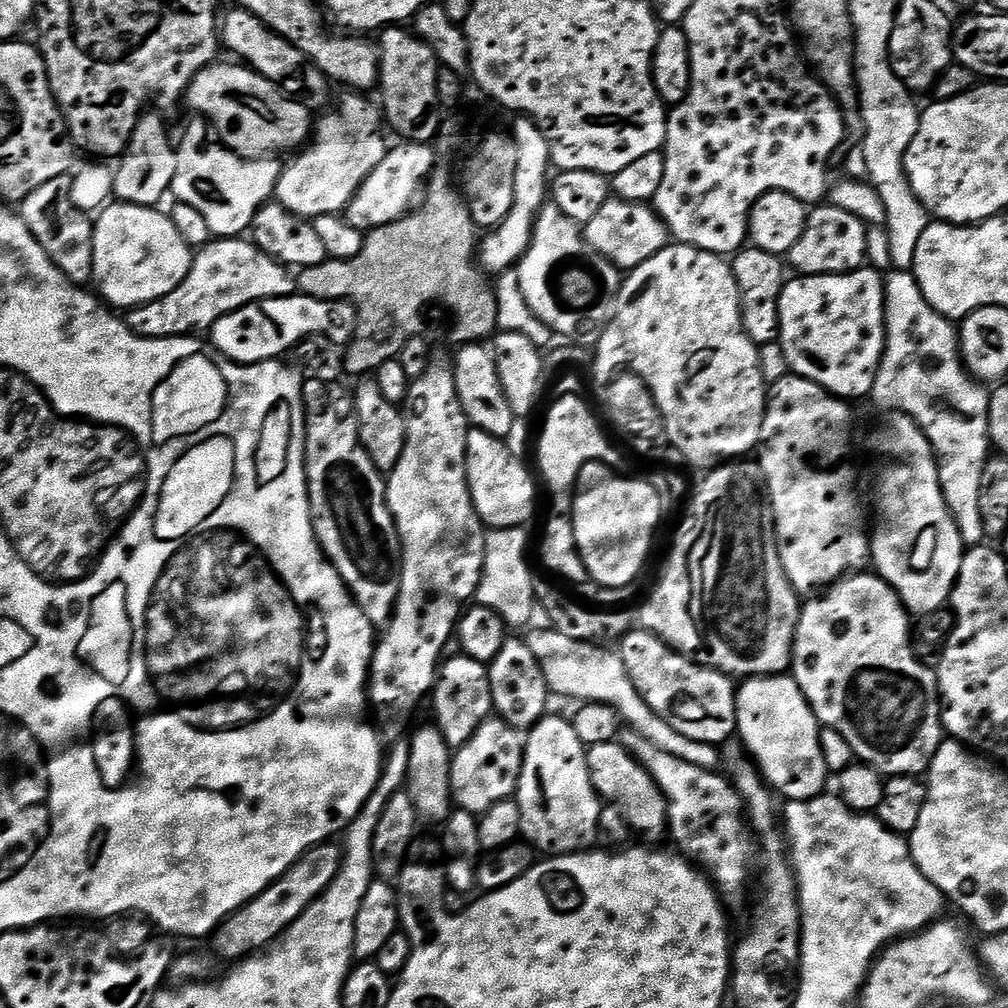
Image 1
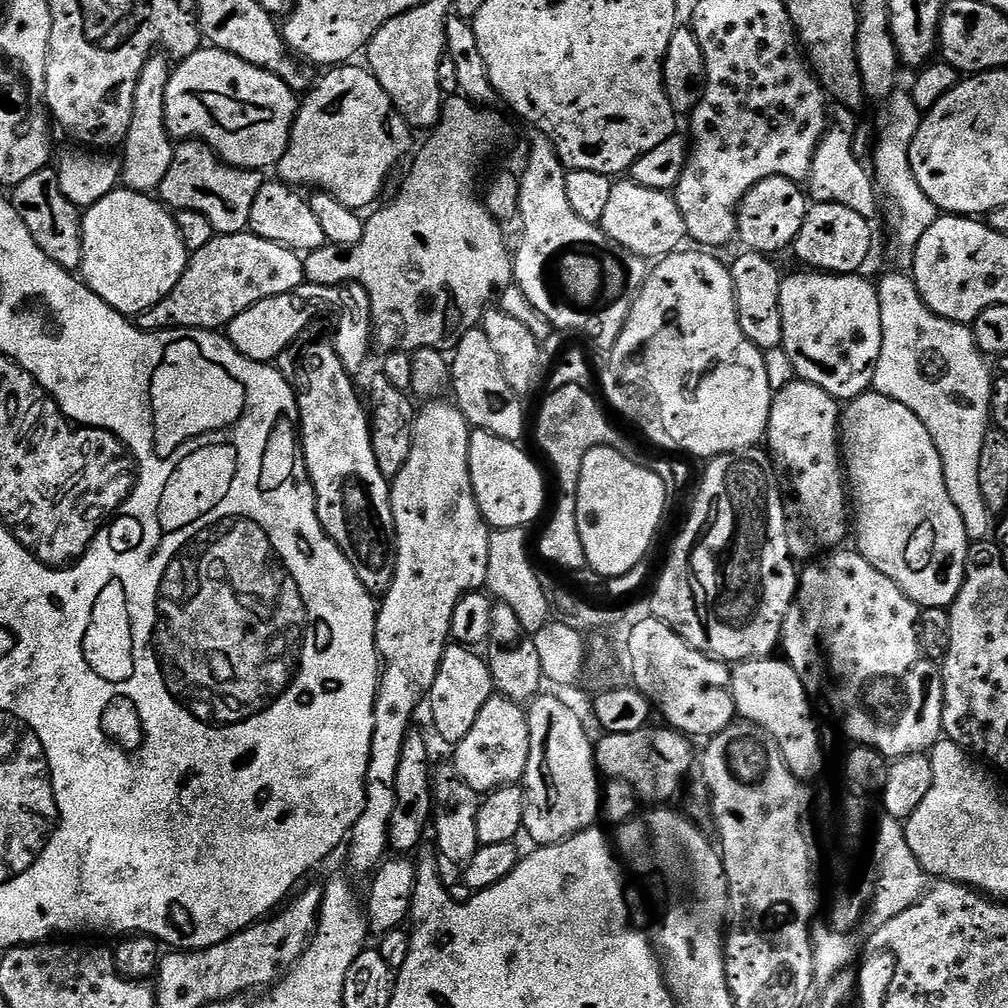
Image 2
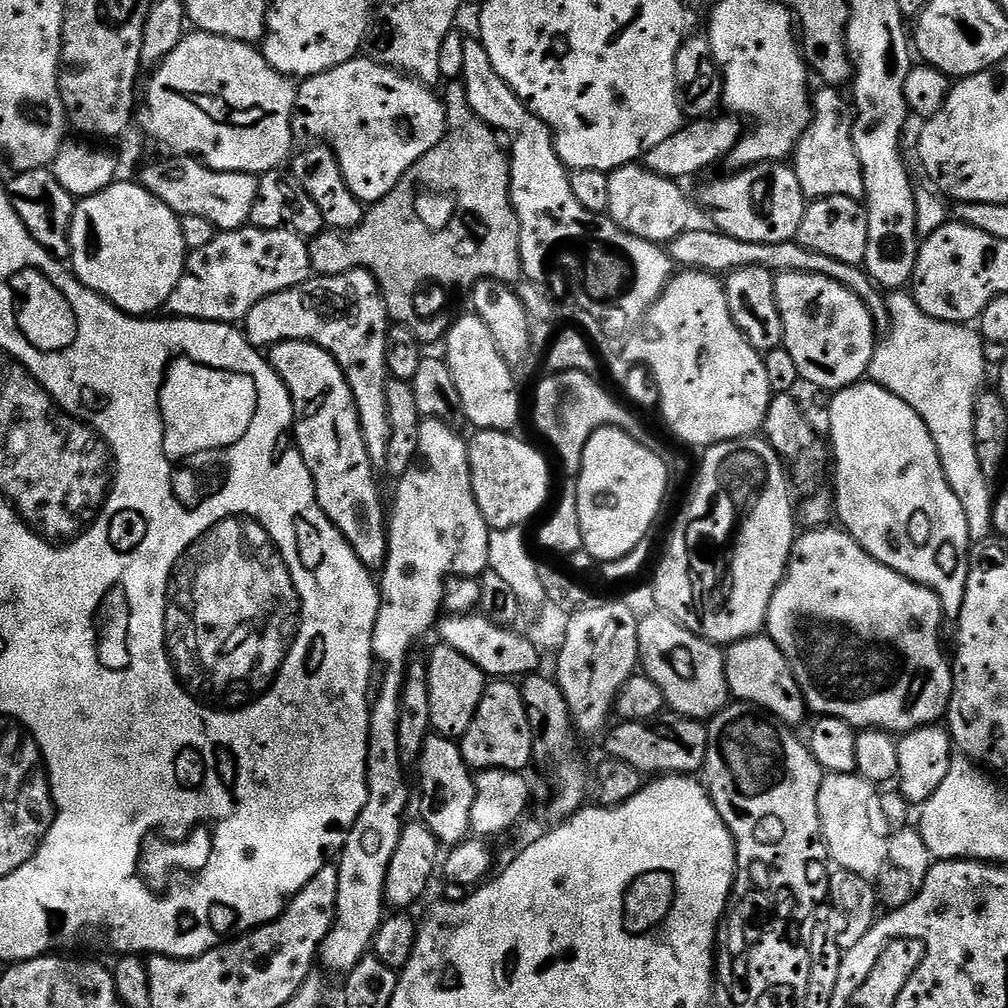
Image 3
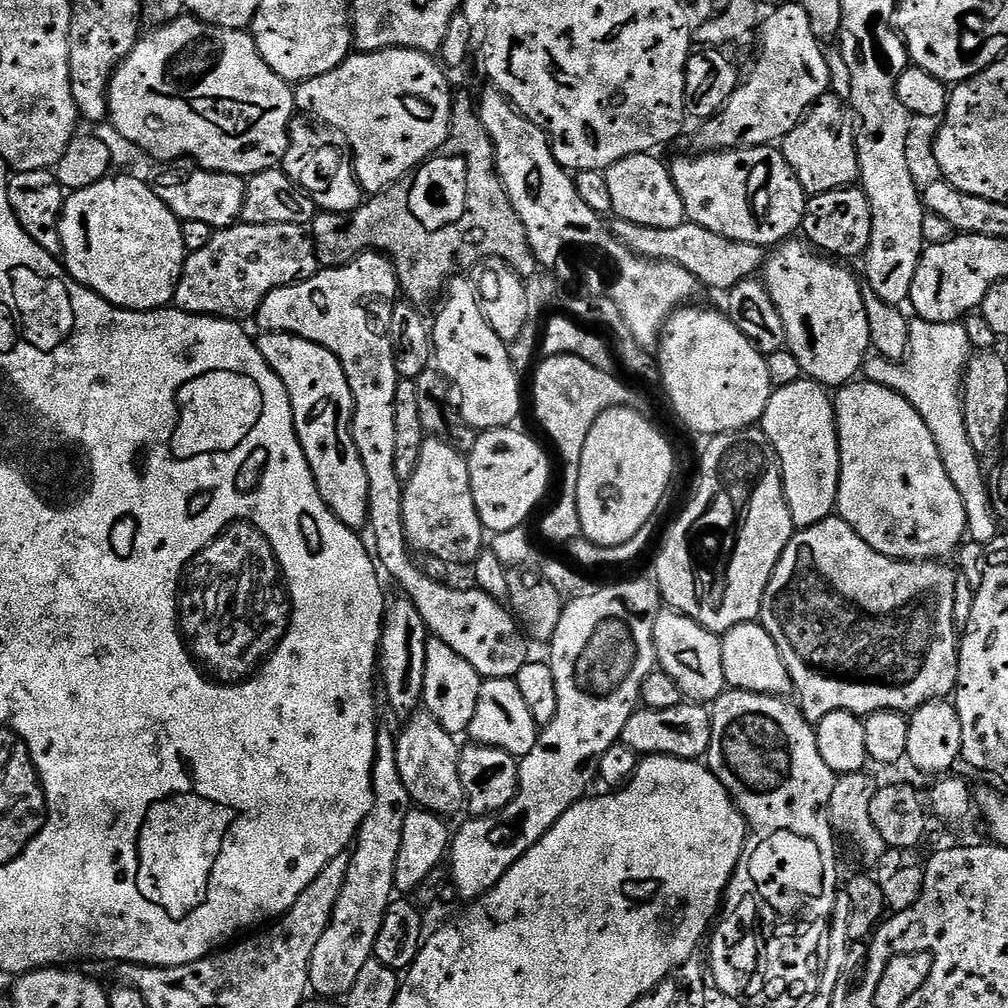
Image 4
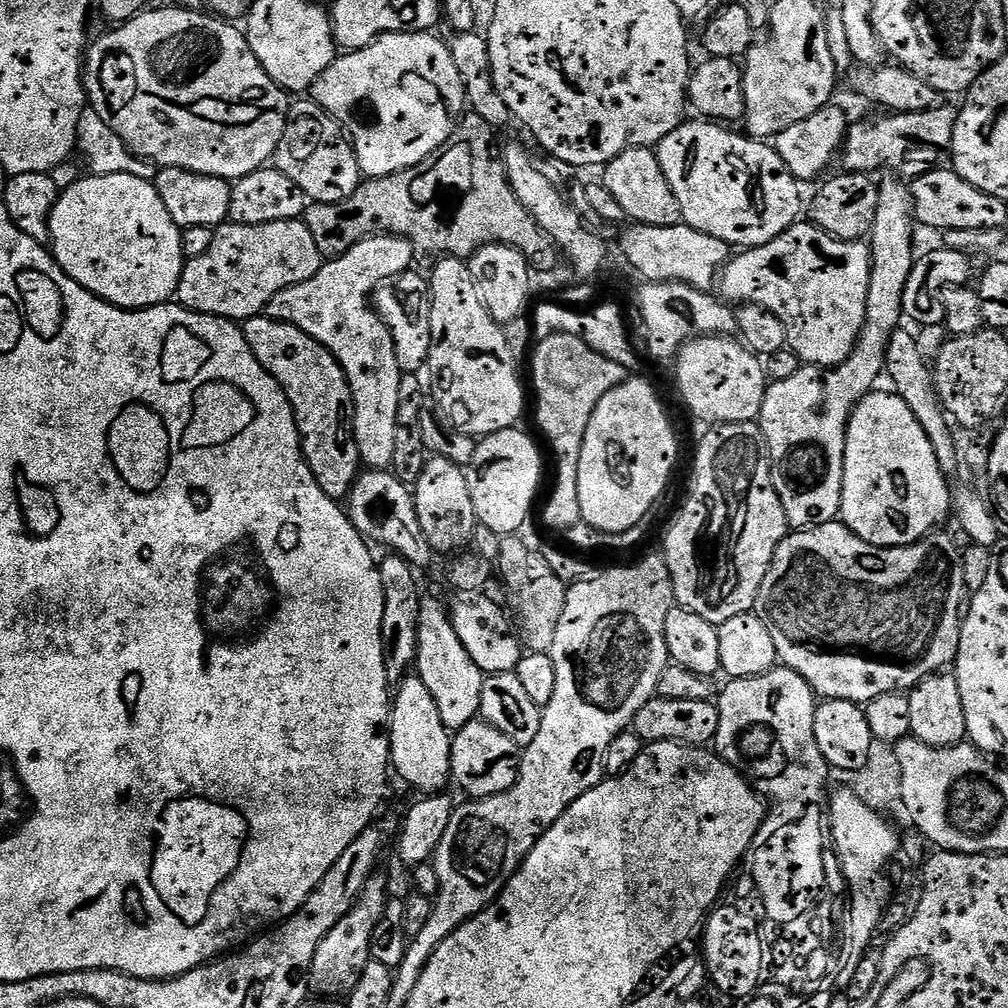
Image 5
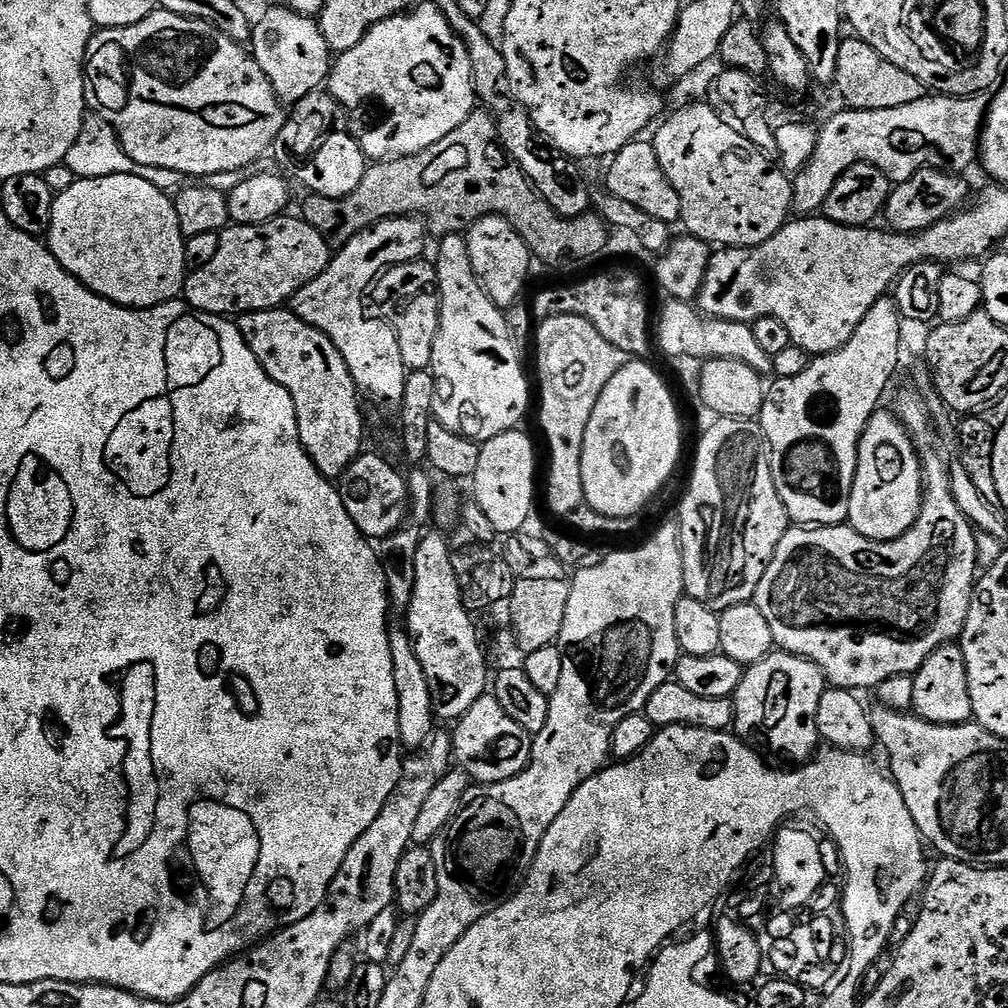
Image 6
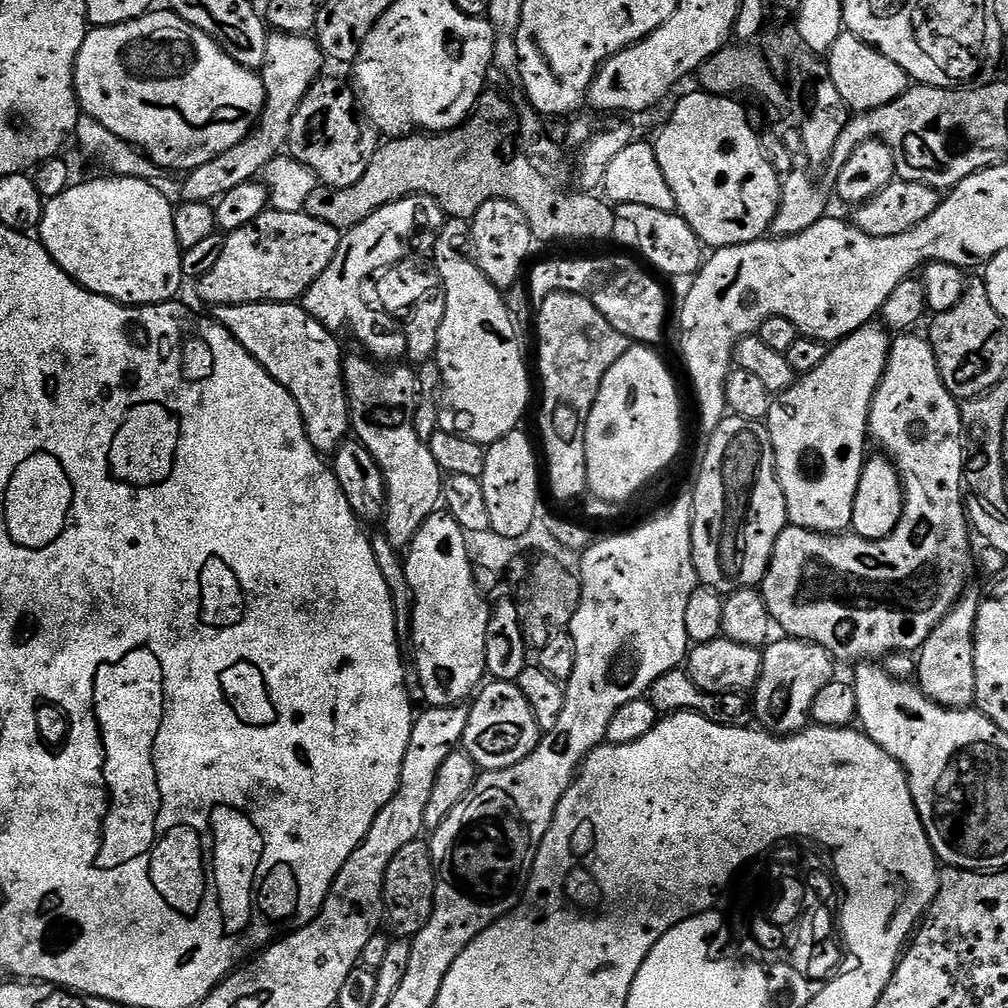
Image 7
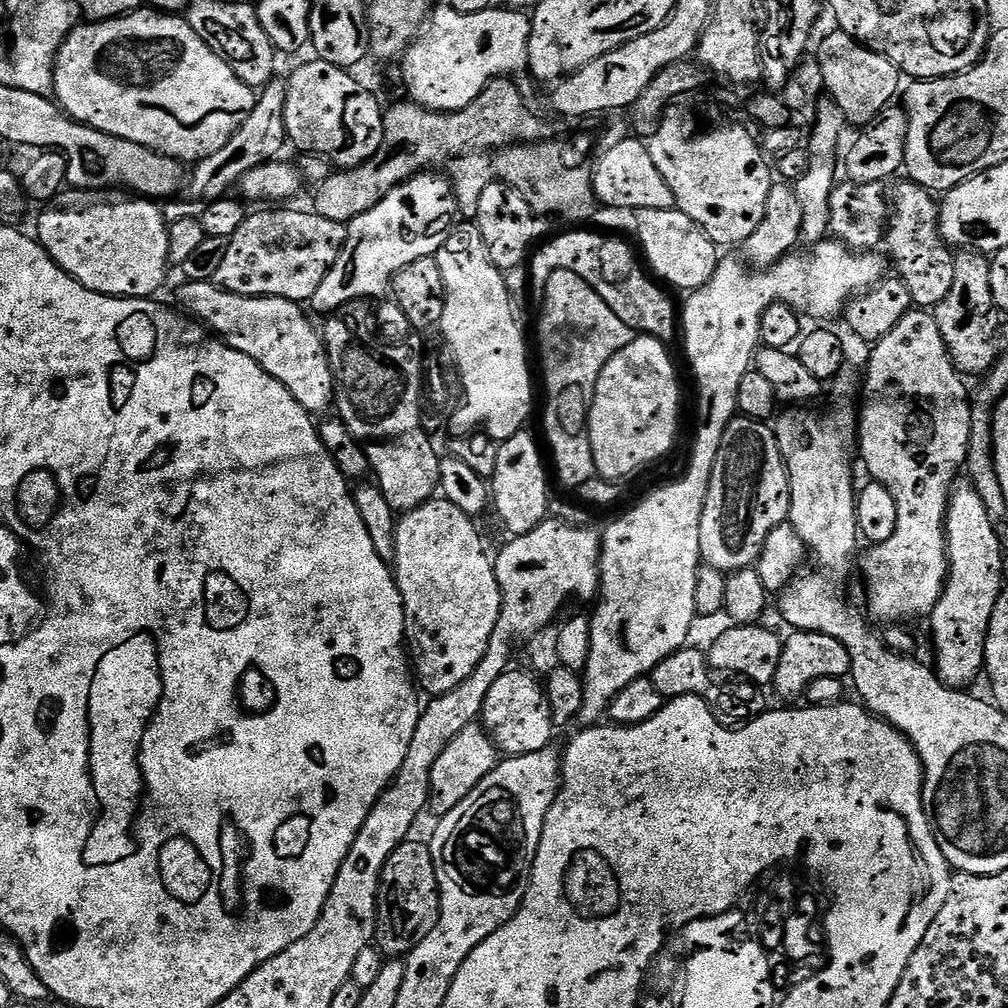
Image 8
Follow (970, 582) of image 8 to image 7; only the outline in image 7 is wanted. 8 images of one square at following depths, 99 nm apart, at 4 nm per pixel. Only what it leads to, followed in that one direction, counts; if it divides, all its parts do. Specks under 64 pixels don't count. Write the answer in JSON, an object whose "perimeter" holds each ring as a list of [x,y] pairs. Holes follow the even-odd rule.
{"perimeter":[[[965,591],[946,618],[934,626],[930,638],[918,649],[915,679],[936,704],[944,708],[971,708],[976,704],[974,682],[974,626],[980,609],[981,593]]]}

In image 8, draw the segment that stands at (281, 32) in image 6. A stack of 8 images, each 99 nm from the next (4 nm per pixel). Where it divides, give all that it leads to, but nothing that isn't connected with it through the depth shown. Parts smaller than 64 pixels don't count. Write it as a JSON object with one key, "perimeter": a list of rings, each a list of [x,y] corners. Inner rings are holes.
{"perimeter":[[[274,78],[268,83],[268,87],[257,95],[254,110],[242,122],[242,126],[222,146],[222,150],[217,150],[210,154],[205,160],[195,161],[192,177],[183,181],[182,187],[175,198],[169,199],[163,205],[162,211],[164,219],[169,224],[182,222],[182,218],[197,218],[204,211],[207,204],[213,204],[216,200],[225,199],[229,195],[228,188],[235,189],[239,185],[240,179],[250,170],[258,166],[275,161],[276,156],[283,150],[284,144],[288,140],[288,131],[284,121],[284,111],[286,110],[286,84],[283,79]]]}

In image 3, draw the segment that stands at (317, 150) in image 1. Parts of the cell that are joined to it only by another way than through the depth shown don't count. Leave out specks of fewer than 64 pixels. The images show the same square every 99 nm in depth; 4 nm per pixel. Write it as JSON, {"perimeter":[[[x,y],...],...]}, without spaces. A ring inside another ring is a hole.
{"perimeter":[[[357,58],[342,66],[334,66],[317,76],[307,77],[297,87],[296,109],[292,111],[292,130],[297,137],[313,136],[313,141],[326,146],[336,156],[338,166],[342,170],[342,178],[346,186],[350,186],[350,194],[358,198],[366,206],[377,204],[438,142],[442,142],[444,133],[448,131],[448,119],[443,99],[436,96],[431,87],[419,80],[378,64],[375,60]]]}

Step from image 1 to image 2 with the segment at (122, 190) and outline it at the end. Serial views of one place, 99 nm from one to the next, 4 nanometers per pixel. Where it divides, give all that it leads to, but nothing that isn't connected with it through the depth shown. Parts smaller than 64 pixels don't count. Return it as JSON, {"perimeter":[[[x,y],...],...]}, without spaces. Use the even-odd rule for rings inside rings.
{"perimeter":[[[153,54],[142,66],[142,74],[134,86],[134,110],[130,118],[128,137],[122,145],[122,184],[129,192],[155,193],[162,186],[162,178],[170,171],[177,145],[166,126],[166,86],[172,76],[167,55]]]}

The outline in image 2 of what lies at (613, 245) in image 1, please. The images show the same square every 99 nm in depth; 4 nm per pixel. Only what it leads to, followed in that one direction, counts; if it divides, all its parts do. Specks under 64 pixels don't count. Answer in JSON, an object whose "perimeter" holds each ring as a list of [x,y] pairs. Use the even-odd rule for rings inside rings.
{"perimeter":[[[628,178],[613,183],[610,203],[606,205],[598,226],[617,249],[633,252],[646,262],[659,262],[671,256],[686,240],[684,223],[675,199],[666,192],[637,188]]]}

